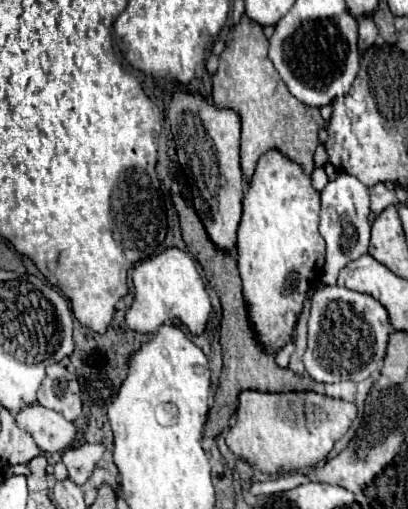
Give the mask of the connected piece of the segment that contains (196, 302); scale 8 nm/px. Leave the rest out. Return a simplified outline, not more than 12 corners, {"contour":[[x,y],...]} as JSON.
{"contour":[[169,247],[131,269],[125,321],[199,335],[211,303],[195,259]]}

